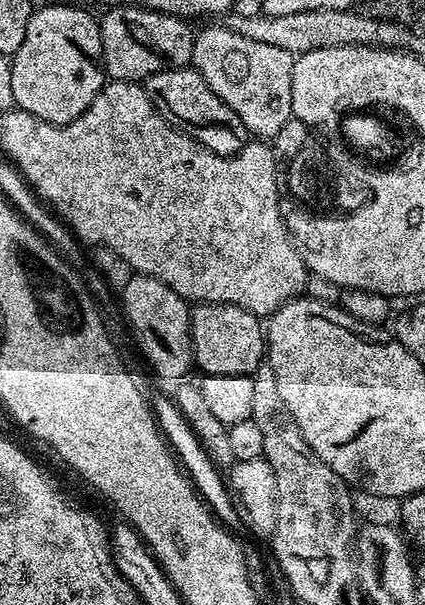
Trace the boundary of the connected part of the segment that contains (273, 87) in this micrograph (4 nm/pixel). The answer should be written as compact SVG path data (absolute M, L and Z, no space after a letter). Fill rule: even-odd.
M219 26L197 29L192 54L194 71L212 86L212 94L216 94L220 102L236 110L236 118L244 122L251 137L272 138L276 130L292 118L292 70L296 58L288 50L252 42L252 38L244 38L244 34Z

